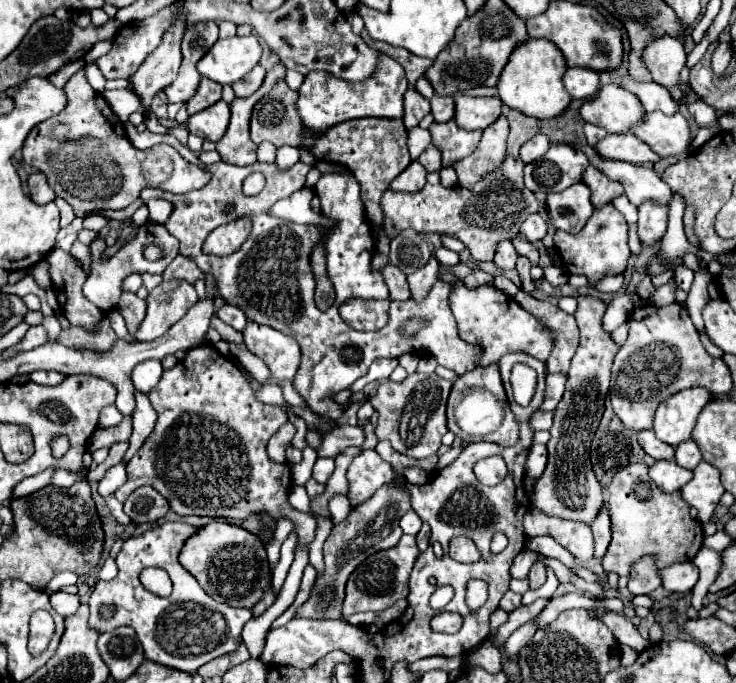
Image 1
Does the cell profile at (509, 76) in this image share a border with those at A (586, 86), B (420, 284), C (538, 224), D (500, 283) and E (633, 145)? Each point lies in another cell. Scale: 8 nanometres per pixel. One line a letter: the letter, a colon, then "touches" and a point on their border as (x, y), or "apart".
A: touches (563, 84)
B: apart
C: apart
D: apart
E: apart

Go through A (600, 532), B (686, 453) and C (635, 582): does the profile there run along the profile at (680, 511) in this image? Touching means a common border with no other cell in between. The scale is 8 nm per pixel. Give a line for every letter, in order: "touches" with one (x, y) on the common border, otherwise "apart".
A: touches (610, 531)
B: apart
C: touches (642, 559)

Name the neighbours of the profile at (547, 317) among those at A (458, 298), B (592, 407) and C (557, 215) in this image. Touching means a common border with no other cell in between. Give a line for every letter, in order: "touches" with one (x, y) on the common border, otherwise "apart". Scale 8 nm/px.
A: touches (539, 323)
B: touches (577, 344)
C: apart

